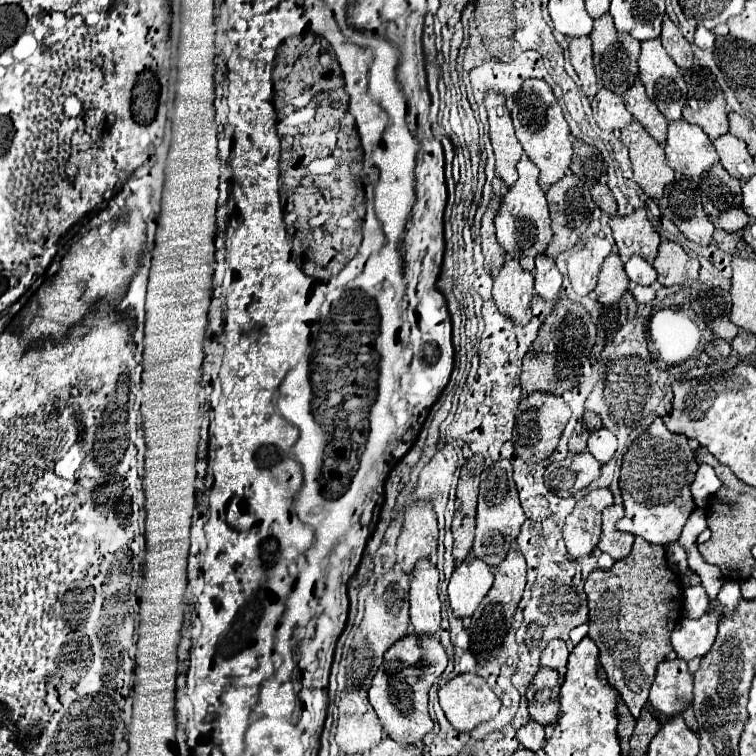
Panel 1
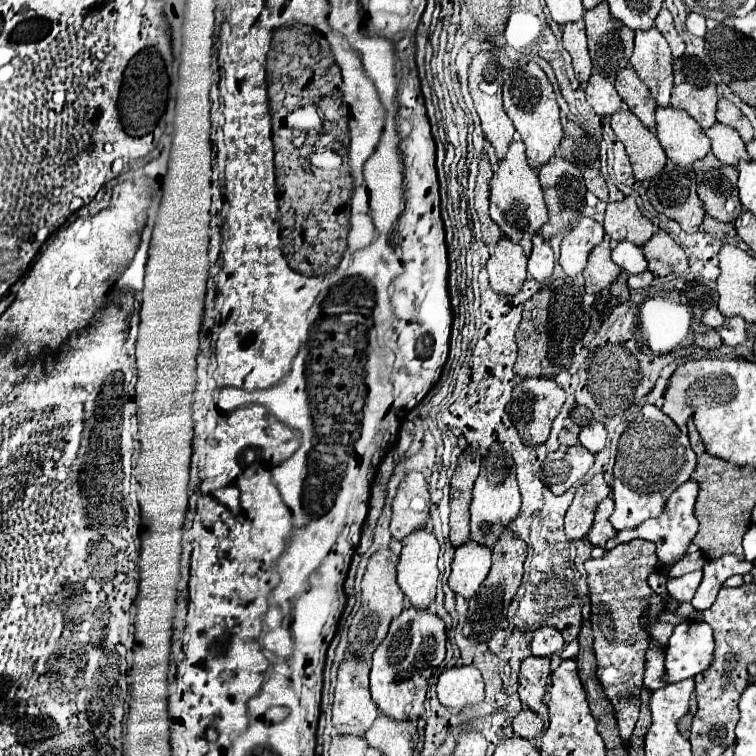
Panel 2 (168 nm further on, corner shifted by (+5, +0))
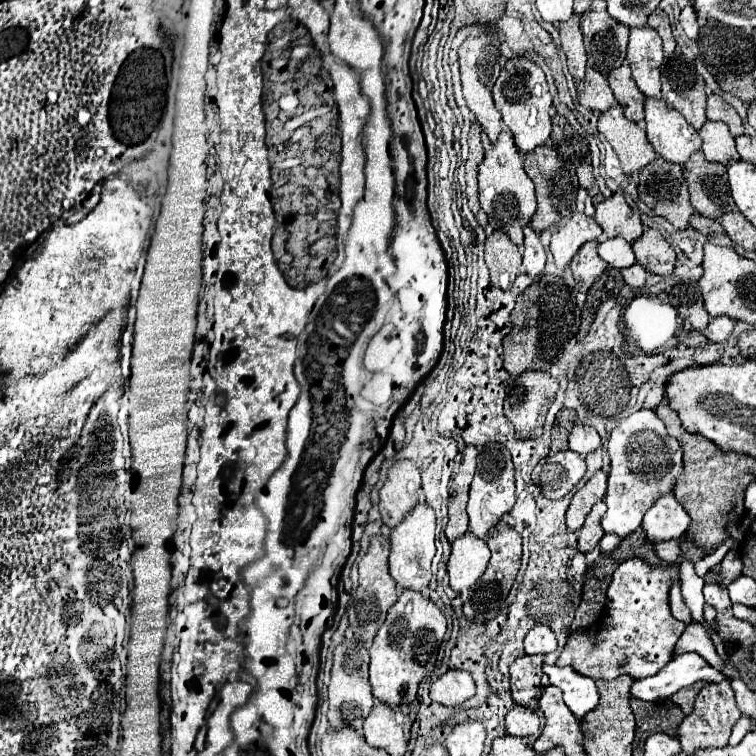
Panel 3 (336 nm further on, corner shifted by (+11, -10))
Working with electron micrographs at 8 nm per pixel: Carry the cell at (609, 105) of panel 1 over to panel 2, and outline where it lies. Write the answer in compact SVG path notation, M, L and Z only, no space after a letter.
M592 75L586 87L586 99L598 115L610 117L622 107L622 99L618 97L614 83L602 75Z

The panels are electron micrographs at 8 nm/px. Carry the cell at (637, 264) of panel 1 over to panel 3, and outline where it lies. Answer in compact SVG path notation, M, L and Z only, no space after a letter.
M606 239L606 241L600 241L598 245L598 255L612 267L616 269L624 269L624 267L630 267L636 263L636 257L634 257L634 251L630 247L628 241L624 239Z

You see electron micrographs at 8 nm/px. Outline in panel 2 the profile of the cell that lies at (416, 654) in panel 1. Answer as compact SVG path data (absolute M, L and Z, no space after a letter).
M406 607L390 625L386 639L374 651L370 669L370 693L372 701L384 715L396 721L412 721L424 715L424 697L428 689L428 679L432 677L436 665L444 661L446 631L444 623L432 611L418 611Z

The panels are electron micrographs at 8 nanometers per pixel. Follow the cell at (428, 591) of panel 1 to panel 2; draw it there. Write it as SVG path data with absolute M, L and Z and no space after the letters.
M418 529L410 537L402 541L402 553L398 561L398 585L402 593L406 595L408 605L414 605L414 609L430 609L430 603L436 599L436 583L438 583L438 559L440 545L432 531Z

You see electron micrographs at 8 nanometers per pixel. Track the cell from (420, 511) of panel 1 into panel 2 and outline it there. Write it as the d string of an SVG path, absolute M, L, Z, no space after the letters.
M408 473L392 503L390 531L396 541L404 541L414 529L426 527L430 517L428 483L422 473Z

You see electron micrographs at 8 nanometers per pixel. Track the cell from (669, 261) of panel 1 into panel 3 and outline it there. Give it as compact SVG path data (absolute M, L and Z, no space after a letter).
M654 227L646 229L636 243L632 243L638 263L656 275L670 275L674 271L676 253L670 243L662 237L662 233Z

